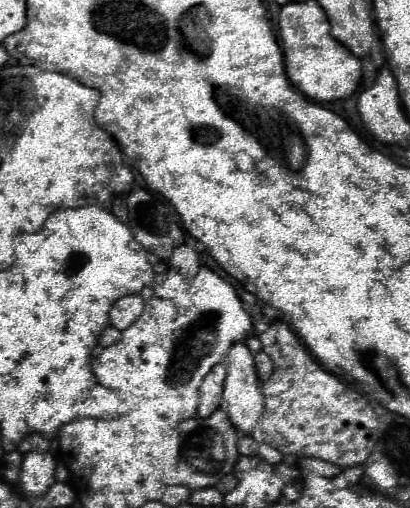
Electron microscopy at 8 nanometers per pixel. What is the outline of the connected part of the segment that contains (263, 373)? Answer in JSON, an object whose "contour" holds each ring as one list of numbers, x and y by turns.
{"contour":[[263,351,255,353,255,369,257,369,257,375,259,375,261,381,267,381,271,377,271,373,273,373,273,363]]}

